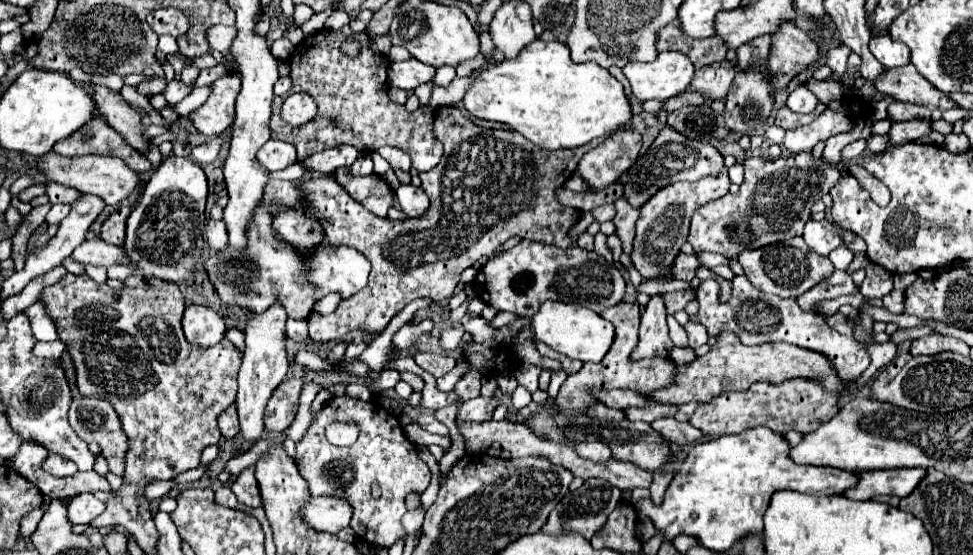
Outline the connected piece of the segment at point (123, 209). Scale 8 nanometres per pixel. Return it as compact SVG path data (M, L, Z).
M120 206L116 212L112 212L102 228L100 228L100 238L104 242L110 242L110 244L124 244L124 236L126 236L126 218L130 214L130 206Z

